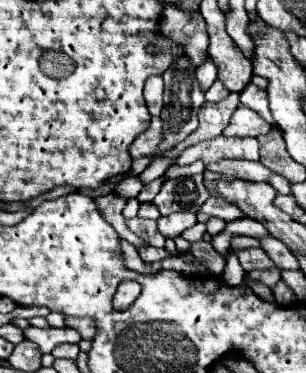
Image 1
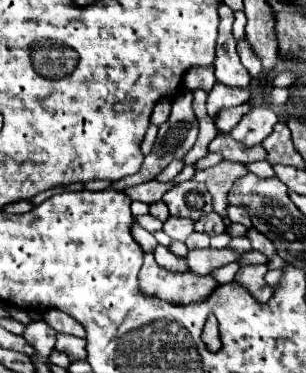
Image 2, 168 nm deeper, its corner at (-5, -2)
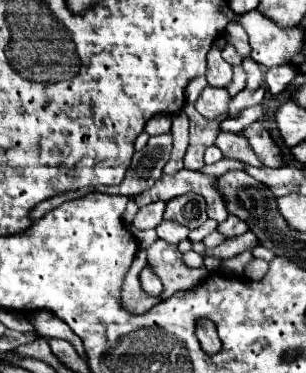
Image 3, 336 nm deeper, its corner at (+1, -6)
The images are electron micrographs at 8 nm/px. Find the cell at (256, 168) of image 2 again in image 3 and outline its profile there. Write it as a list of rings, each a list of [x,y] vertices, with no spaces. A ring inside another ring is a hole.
[[[220,159],[218,163],[214,163],[214,165],[204,165],[200,171],[202,173],[206,173],[206,175],[214,175],[214,177],[218,177],[218,175],[224,175],[226,171],[230,171],[230,169],[244,169],[246,165],[244,163],[240,163],[240,161],[232,161],[232,159]]]

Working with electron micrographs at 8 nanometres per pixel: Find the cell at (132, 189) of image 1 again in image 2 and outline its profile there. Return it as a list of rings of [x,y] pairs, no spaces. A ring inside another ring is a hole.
[[[176,161],[176,163],[170,163],[158,177],[156,177],[156,181],[162,181],[162,183],[166,183],[166,181],[172,181],[178,173],[182,171],[182,161]]]

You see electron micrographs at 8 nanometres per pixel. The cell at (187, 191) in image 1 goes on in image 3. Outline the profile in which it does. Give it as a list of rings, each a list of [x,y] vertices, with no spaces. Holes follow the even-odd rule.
[[[186,193],[186,195],[174,197],[166,203],[164,219],[182,223],[188,229],[196,229],[208,219],[206,201],[202,199],[202,195],[196,195],[196,193]]]

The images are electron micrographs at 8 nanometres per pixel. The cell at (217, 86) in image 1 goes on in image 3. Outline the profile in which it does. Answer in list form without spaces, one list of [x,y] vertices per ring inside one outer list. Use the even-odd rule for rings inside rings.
[[[208,85],[198,101],[195,103],[196,110],[208,119],[216,119],[221,115],[229,115],[229,103],[231,100],[226,88],[217,88]]]

